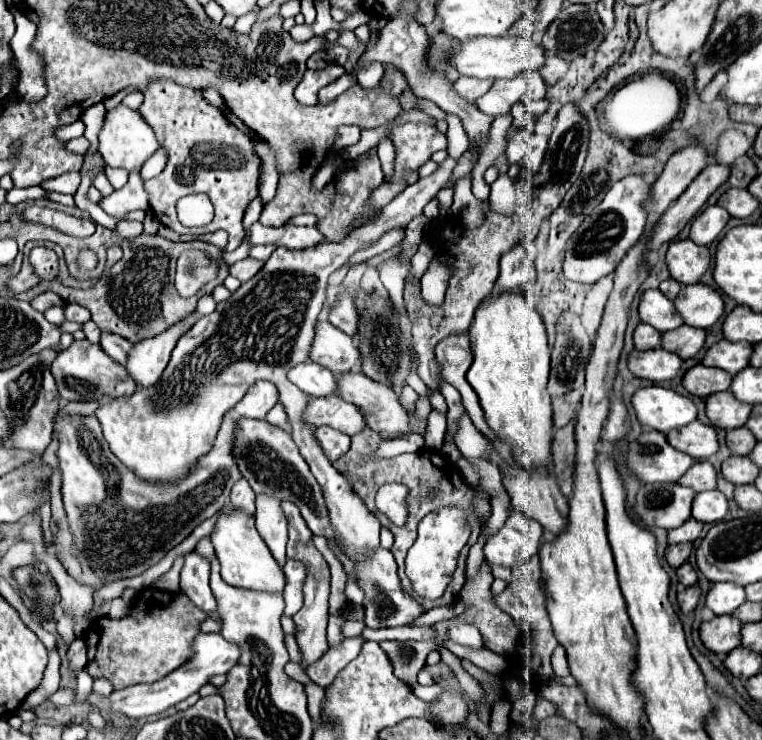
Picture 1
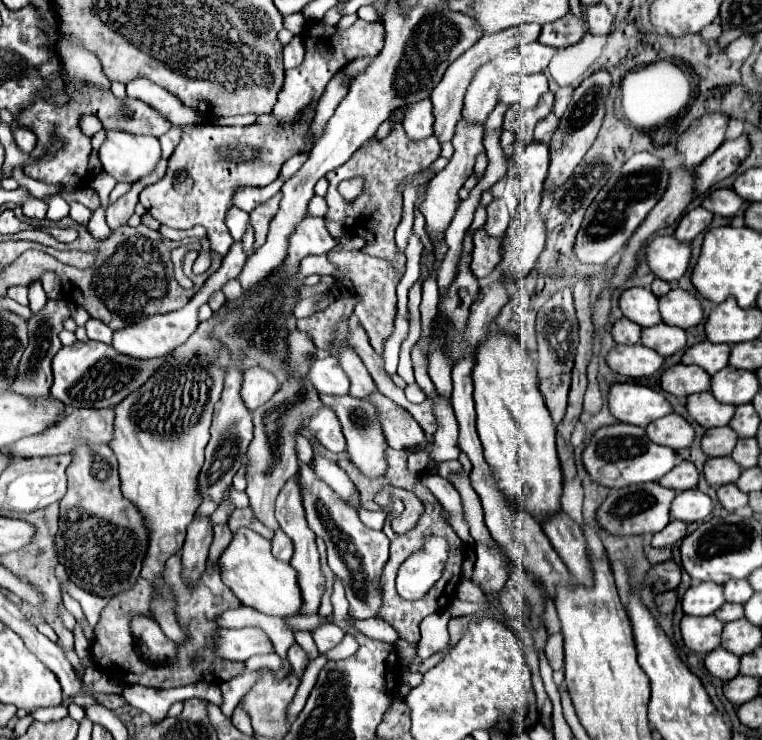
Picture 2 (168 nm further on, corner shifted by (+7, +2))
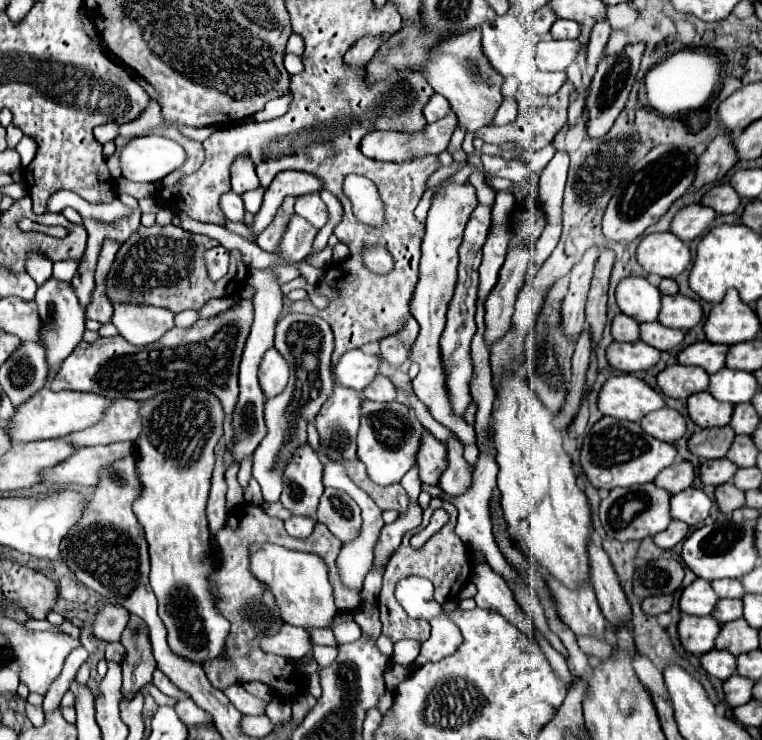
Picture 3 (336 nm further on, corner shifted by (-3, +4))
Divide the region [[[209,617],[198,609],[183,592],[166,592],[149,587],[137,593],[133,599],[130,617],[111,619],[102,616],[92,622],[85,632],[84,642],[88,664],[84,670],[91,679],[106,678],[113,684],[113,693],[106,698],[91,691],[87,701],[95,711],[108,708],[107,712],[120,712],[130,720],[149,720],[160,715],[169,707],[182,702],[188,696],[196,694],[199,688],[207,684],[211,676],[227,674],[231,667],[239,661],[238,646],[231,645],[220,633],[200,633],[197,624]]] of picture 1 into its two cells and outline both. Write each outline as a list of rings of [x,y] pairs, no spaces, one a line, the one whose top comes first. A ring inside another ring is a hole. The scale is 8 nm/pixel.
[[[153,587],[143,589],[133,599],[130,617],[111,619],[108,616],[102,616],[90,624],[84,634],[88,657],[88,664],[84,670],[91,675],[93,681],[98,678],[106,678],[113,684],[113,691],[124,690],[128,686],[139,683],[157,682],[181,667],[184,661],[192,655],[192,639],[195,639],[199,632],[197,624],[203,622],[203,619],[207,617],[209,617],[207,613],[192,604],[183,592],[172,593]]]
[[[200,633],[192,639],[192,655],[184,661],[181,667],[167,674],[165,678],[157,682],[148,684],[135,684],[128,686],[124,690],[114,691],[106,698],[101,697],[98,693],[91,691],[88,694],[87,701],[95,711],[104,711],[98,708],[108,708],[107,712],[120,712],[125,718],[130,720],[140,719],[149,720],[154,715],[160,715],[169,707],[182,702],[188,696],[196,694],[199,688],[207,684],[211,676],[227,674],[231,667],[239,661],[240,650],[238,646],[231,645],[231,642],[225,640],[220,633]]]

